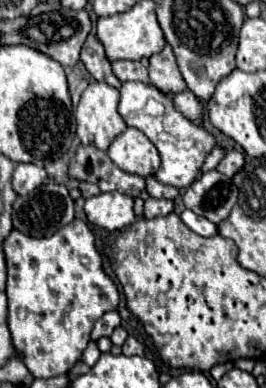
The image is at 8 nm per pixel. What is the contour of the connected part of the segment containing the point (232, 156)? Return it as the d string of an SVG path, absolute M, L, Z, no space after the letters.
M232 150L232 152L228 152L228 154L222 158L222 162L218 164L218 170L220 170L222 174L226 174L226 176L232 178L242 166L244 166L244 154Z

